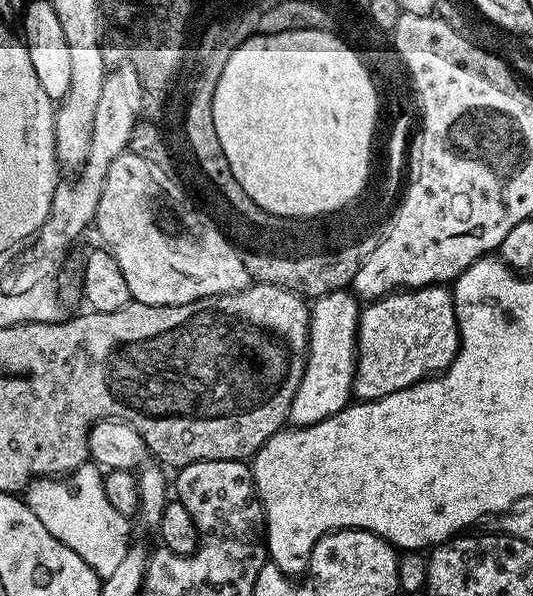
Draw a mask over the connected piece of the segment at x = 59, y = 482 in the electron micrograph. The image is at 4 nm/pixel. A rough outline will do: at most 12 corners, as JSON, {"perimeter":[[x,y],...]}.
{"perimeter":[[101,467],[28,485],[46,532],[101,580],[130,545]]}

